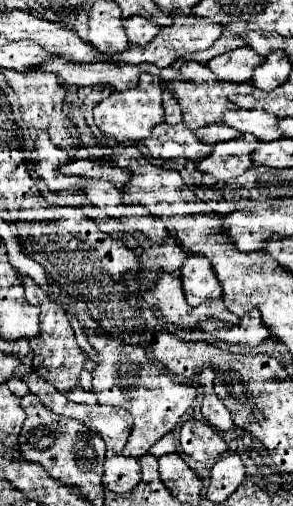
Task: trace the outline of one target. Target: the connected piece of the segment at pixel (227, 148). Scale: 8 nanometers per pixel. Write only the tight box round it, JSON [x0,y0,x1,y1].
[197,135,255,181]

